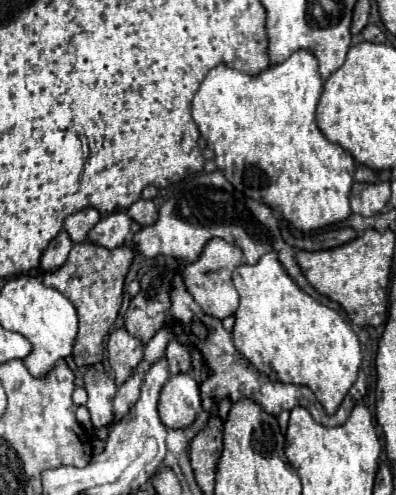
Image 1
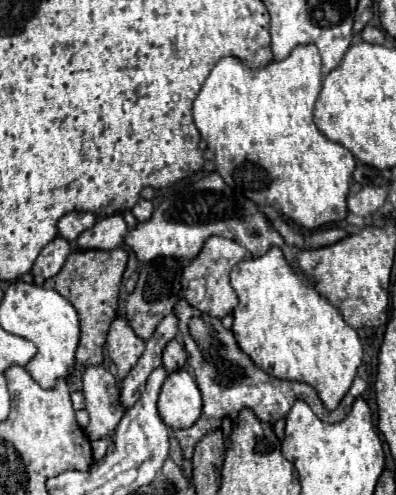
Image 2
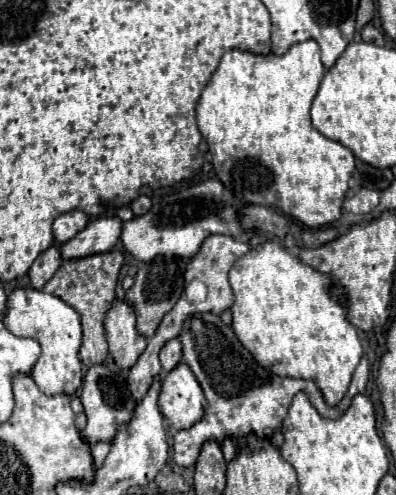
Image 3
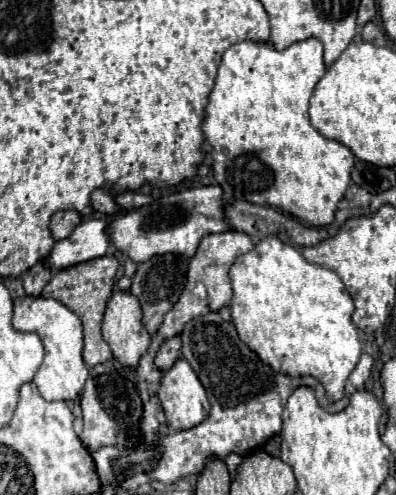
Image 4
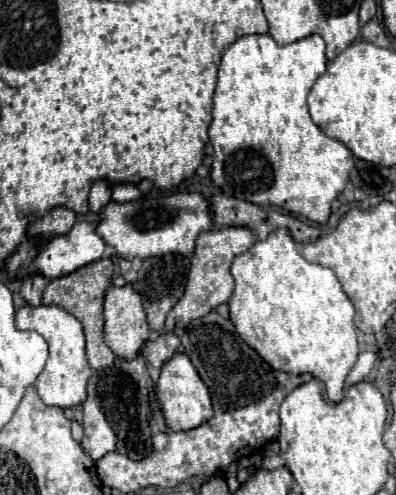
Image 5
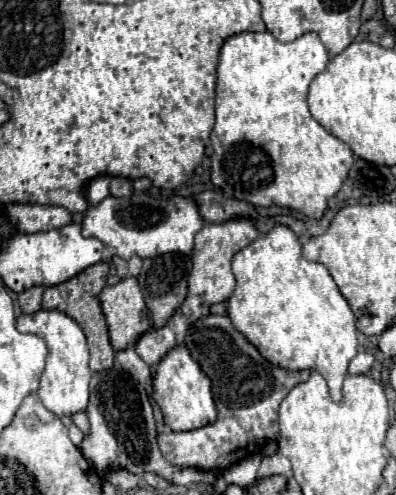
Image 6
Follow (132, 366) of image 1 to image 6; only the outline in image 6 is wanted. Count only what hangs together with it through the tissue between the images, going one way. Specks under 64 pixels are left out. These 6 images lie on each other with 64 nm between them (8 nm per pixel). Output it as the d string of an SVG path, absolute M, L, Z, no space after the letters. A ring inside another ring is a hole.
M126 278L100 292L102 310L108 322L110 344L114 350L134 348L138 338L148 332L150 318L136 278Z

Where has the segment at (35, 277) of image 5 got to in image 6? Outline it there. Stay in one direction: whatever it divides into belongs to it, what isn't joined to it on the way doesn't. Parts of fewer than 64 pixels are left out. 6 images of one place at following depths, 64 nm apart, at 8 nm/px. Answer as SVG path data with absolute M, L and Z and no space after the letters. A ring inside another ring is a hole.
M32 286L32 288L26 288L24 292L20 292L18 302L20 302L22 312L26 312L26 314L38 312L40 302L42 302L42 292L44 292L44 286Z

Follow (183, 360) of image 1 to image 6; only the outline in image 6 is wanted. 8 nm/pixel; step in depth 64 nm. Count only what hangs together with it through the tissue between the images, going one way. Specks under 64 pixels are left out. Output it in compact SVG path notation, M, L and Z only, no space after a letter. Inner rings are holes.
M164 326L160 330L146 332L138 340L138 344L134 346L134 350L140 354L140 358L146 364L156 366L174 346L176 346L176 336L174 336L174 332L168 326Z

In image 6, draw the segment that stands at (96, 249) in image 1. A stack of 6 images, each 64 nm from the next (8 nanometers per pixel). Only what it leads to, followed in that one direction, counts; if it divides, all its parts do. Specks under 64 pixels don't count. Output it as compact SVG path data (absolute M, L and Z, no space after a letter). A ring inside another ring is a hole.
M98 262L98 264L92 264L88 266L86 270L82 270L80 274L76 274L74 278L62 282L62 284L56 284L56 286L48 286L44 290L44 298L42 298L42 308L44 310L60 310L64 314L68 314L70 318L74 318L86 338L88 338L88 348L90 348L90 368L92 370L106 370L106 368L112 368L112 362L114 362L114 350L110 346L110 336L108 336L108 326L106 326L106 320L104 320L104 314L102 314L102 308L100 308L100 300L98 300L98 294L102 292L102 288L106 286L106 278L108 278L108 272L110 272L110 264L108 262Z

